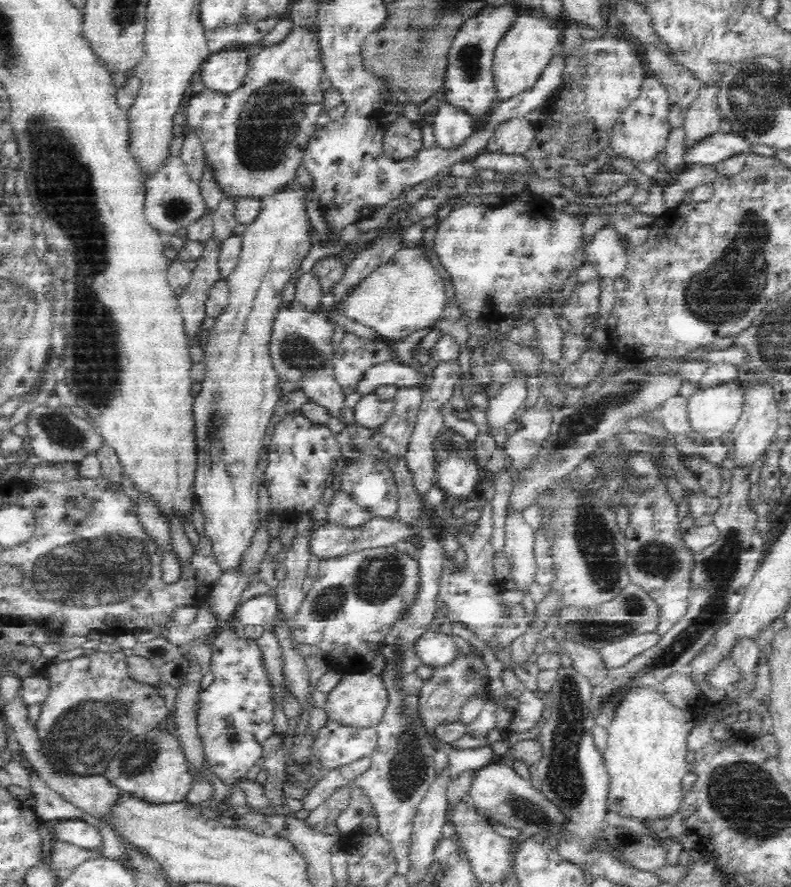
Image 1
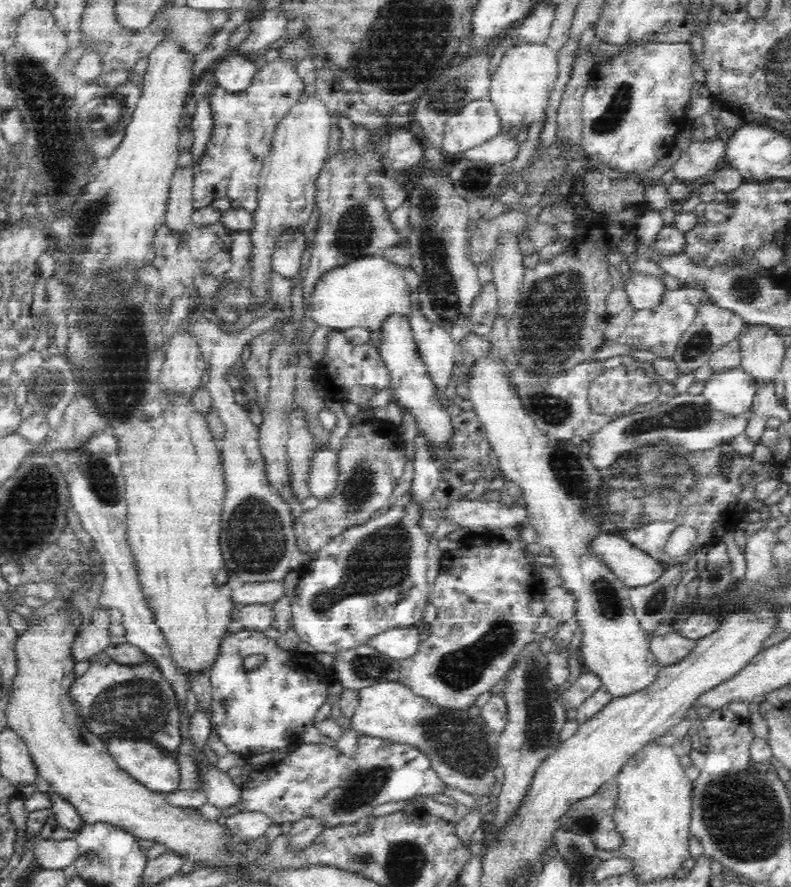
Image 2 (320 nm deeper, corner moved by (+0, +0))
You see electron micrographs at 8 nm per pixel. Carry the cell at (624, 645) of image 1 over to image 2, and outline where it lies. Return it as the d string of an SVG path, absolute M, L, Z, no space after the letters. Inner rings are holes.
M663 629L652 634L648 640L648 653L661 665L674 664L688 654L692 639L672 630Z

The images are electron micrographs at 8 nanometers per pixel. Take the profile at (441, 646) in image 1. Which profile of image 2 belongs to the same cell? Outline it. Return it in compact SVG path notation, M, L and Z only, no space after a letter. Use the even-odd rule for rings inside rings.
M414 626L385 630L371 642L372 646L399 661L416 655L421 644L420 632Z

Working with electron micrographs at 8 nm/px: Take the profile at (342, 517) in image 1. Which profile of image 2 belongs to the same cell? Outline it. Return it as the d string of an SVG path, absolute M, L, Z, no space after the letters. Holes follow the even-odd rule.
M318 449L314 458L314 470L310 476L310 489L320 501L332 500L340 486L340 469L337 454L330 449Z

